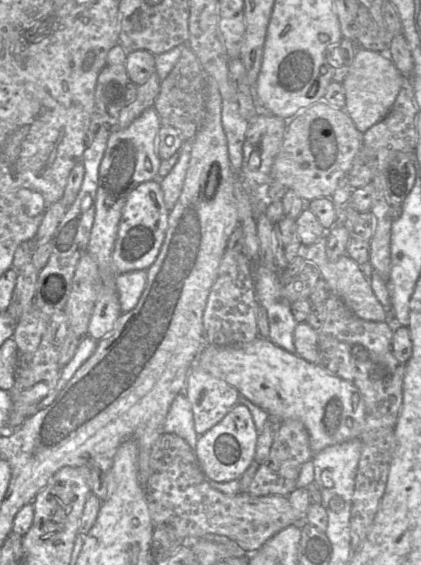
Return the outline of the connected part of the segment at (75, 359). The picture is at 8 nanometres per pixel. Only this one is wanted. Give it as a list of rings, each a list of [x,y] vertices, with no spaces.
[[[85,336],[81,338],[76,351],[72,357],[72,359],[62,367],[60,378],[54,387],[54,389],[46,395],[38,404],[38,410],[43,409],[50,405],[67,382],[73,377],[75,372],[79,369],[81,365],[83,365],[88,358],[93,354],[97,346],[96,340],[92,339],[89,336]]]

